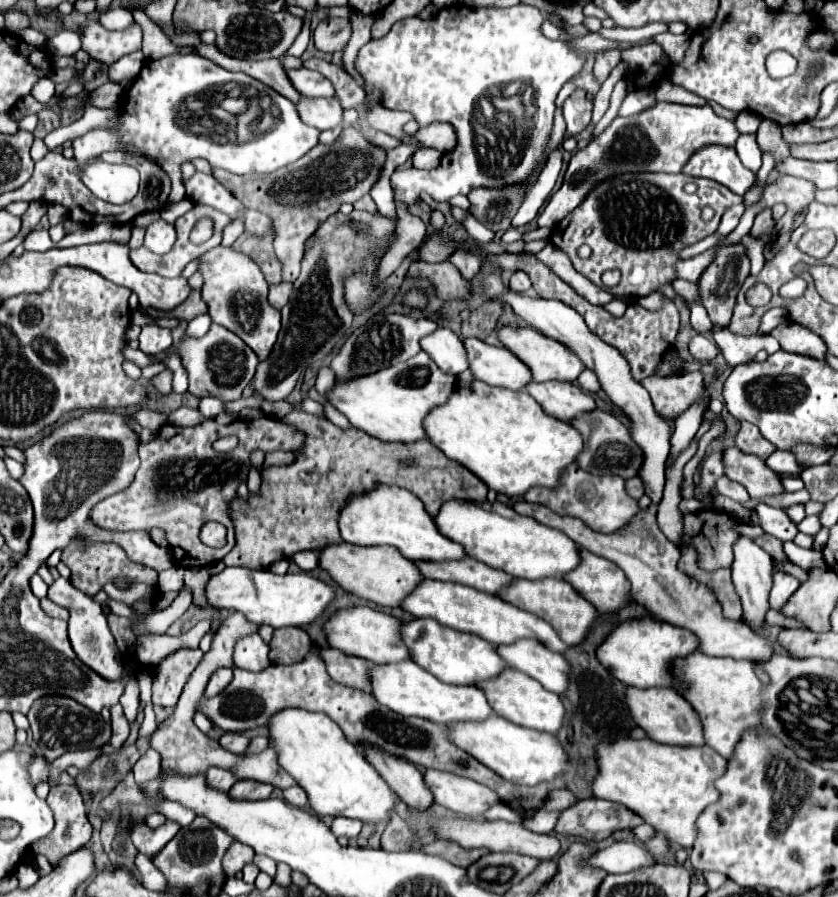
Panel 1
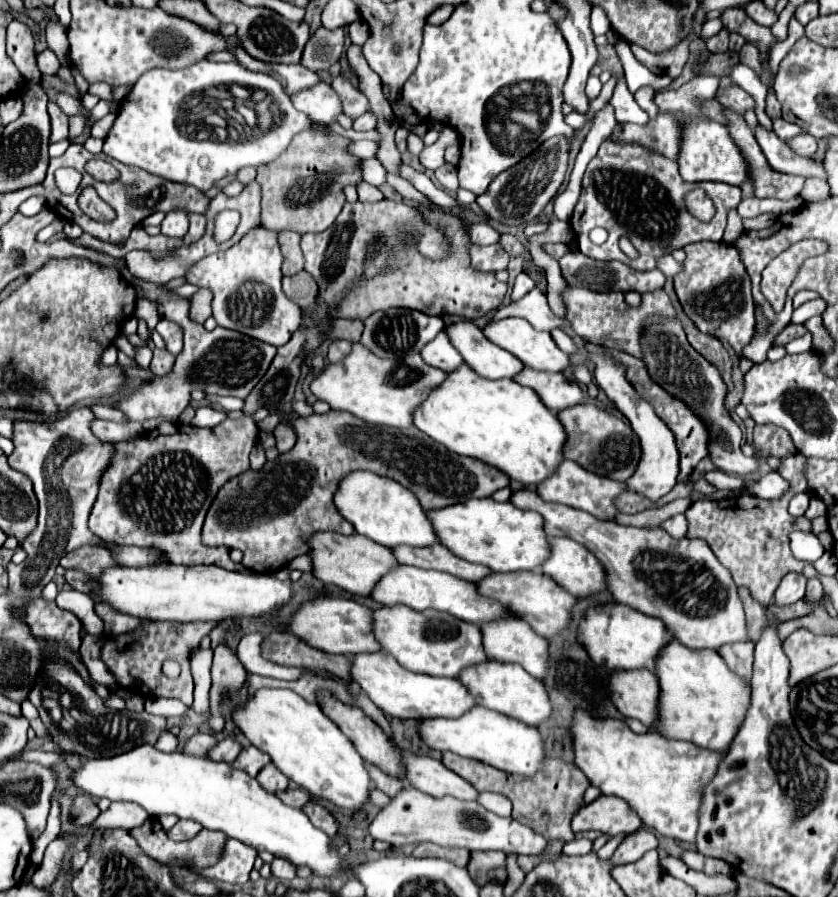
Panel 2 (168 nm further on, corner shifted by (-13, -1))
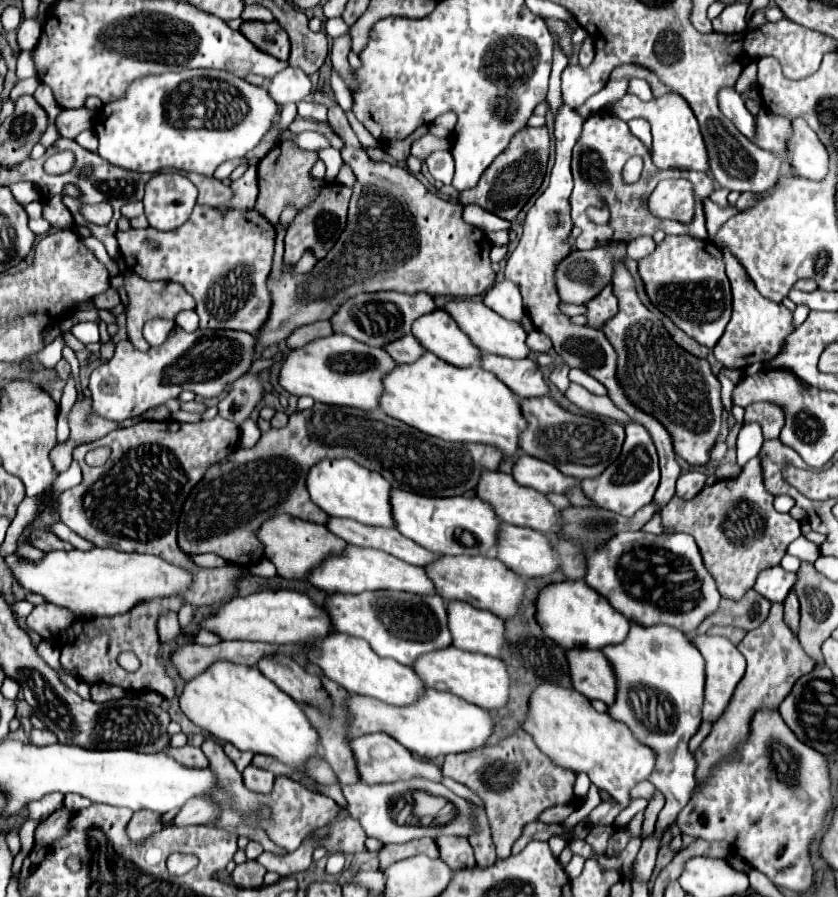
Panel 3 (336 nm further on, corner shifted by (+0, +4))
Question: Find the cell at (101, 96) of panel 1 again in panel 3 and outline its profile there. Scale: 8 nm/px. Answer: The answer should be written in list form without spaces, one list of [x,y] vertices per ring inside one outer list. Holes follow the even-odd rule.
[[[81,106],[81,108],[71,108],[71,110],[61,110],[61,114],[55,120],[55,126],[63,138],[75,138],[81,130],[91,128],[95,112]]]

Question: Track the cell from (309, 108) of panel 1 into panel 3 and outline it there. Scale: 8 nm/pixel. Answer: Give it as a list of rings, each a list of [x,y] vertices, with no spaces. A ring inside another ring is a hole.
[[[289,66],[289,68],[285,68],[285,72],[281,72],[269,80],[267,90],[277,104],[287,104],[287,102],[297,104],[313,92],[313,84],[303,70]]]

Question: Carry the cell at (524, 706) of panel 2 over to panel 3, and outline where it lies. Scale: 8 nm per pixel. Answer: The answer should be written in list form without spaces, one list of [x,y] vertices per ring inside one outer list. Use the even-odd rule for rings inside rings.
[[[449,646],[445,650],[437,650],[437,654],[425,654],[425,658],[417,658],[417,664],[413,664],[413,668],[417,670],[417,674],[421,674],[421,678],[425,678],[425,684],[429,688],[435,688],[439,692],[451,692],[485,710],[499,710],[505,708],[509,702],[511,674],[507,670],[507,664],[499,658],[473,654]]]

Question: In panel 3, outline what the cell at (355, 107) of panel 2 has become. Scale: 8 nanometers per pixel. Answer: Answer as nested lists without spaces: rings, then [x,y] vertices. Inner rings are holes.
[[[329,106],[329,126],[337,136],[345,140],[345,150],[341,152],[341,156],[357,176],[357,184],[353,188],[353,198],[349,204],[347,228],[337,240],[337,244],[333,246],[333,250],[327,254],[327,258],[319,260],[309,274],[295,276],[291,274],[289,266],[283,266],[283,278],[279,282],[267,280],[269,290],[273,294],[273,314],[269,314],[271,318],[259,336],[261,348],[283,342],[299,326],[305,326],[317,320],[329,320],[349,298],[361,292],[369,294],[369,292],[395,290],[405,294],[425,292],[429,296],[473,298],[473,296],[481,296],[495,282],[495,272],[491,270],[491,260],[489,260],[491,242],[485,236],[485,232],[481,232],[479,228],[463,220],[461,204],[453,204],[437,198],[413,174],[409,174],[407,168],[391,166],[387,162],[373,162],[367,156],[367,152],[361,148],[341,106]],[[387,258],[401,258],[401,268],[399,266],[393,268]]]

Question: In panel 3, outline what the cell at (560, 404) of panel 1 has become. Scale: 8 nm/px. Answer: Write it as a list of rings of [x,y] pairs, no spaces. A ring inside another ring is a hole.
[[[485,354],[481,358],[481,368],[493,372],[499,380],[503,380],[509,388],[513,388],[513,392],[521,400],[547,396],[551,392],[549,382],[545,380],[543,372],[531,358],[513,360],[513,358],[505,358],[505,356]]]

